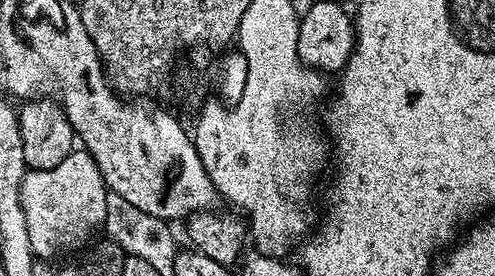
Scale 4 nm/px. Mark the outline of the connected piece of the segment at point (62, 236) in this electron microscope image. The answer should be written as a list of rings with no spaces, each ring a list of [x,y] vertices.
[[[75,148],[72,149],[71,154],[69,156],[65,156],[65,160],[61,160],[61,164],[57,164],[57,168],[45,168],[44,170],[32,170],[28,169],[27,174],[24,176],[24,179],[21,180],[21,194],[20,194],[20,204],[21,208],[24,209],[25,212],[25,221],[26,227],[29,232],[29,244],[32,245],[32,252],[34,257],[39,260],[55,260],[51,258],[55,258],[58,254],[63,254],[66,250],[71,250],[74,246],[82,247],[87,237],[90,236],[91,233],[94,232],[95,229],[99,230],[100,227],[104,225],[106,220],[106,196],[108,193],[107,185],[105,184],[105,180],[101,176],[101,172],[97,168],[97,164],[93,160],[93,156],[87,153],[86,149],[83,148]]]

